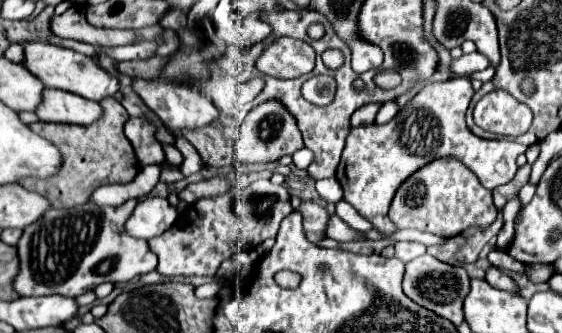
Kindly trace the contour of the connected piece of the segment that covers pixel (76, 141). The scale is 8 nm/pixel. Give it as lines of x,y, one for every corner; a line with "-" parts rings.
104,99
102,107
104,107
104,115
88,127
64,125
64,123
44,123
44,121
30,125
30,129
34,133
56,143
56,147
60,147
60,151
64,155
64,163
62,163
60,175
56,175
56,179
44,179
44,181
28,179
28,183
22,183
24,187
44,195
52,203
52,207
68,209
68,207
82,205
84,201
90,199
90,195
96,187
108,185
108,183
130,183
138,175
138,163
136,163
134,149
122,131
124,123
128,121
126,109
116,99

